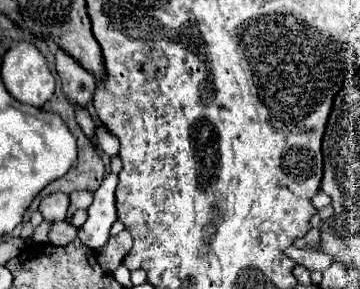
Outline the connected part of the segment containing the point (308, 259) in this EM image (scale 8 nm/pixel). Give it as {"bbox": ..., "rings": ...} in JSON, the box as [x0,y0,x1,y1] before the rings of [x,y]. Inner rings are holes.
{"bbox":[284,246,332,272],"rings":[[[290,246],[286,248],[284,252],[286,256],[290,256],[294,262],[302,264],[304,268],[308,270],[318,270],[318,272],[324,272],[330,264],[332,264],[332,258],[324,252],[314,252],[314,250],[300,250],[296,246]]]}

